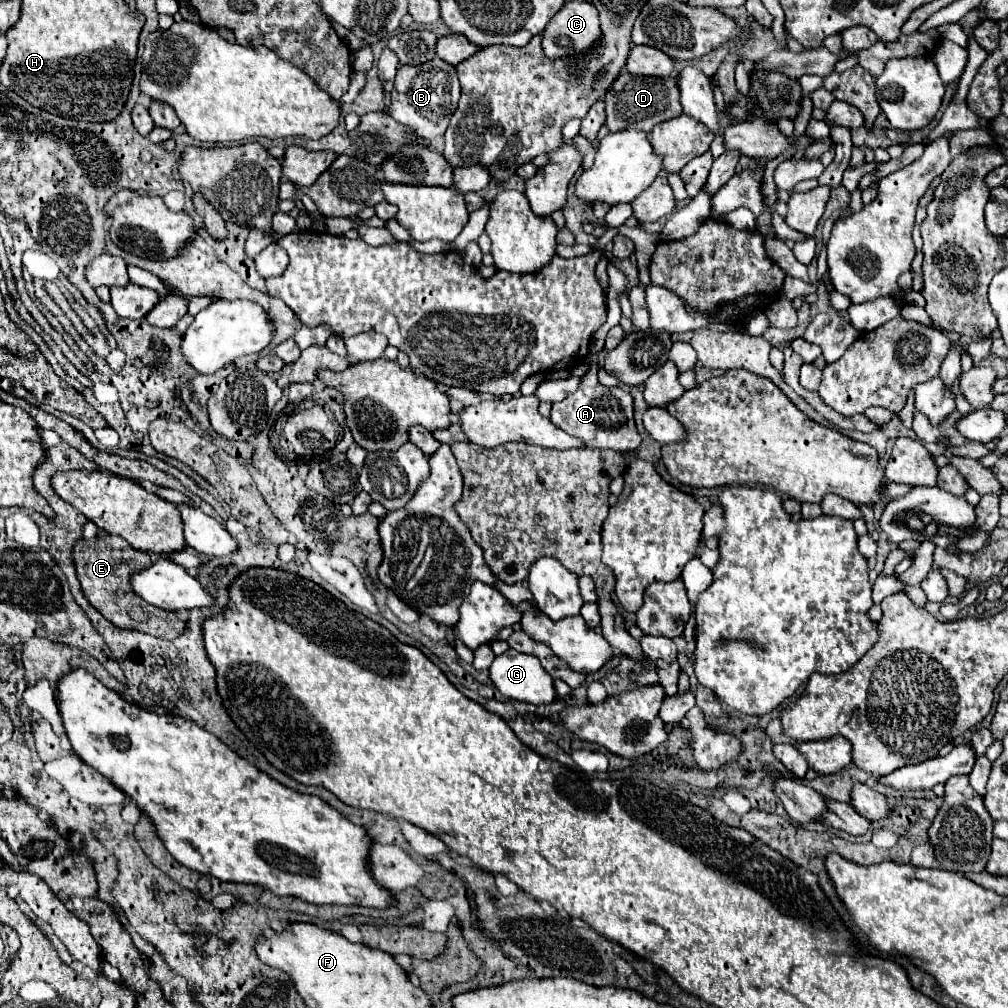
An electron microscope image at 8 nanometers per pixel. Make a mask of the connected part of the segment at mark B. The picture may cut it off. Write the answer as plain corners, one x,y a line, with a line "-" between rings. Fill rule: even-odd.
433,58
423,66
399,66
395,76
395,88
391,92
389,114
407,126
413,126
423,138
439,138
445,134
449,126
449,118
453,116
459,102
461,86
457,80
457,72
451,64
441,58

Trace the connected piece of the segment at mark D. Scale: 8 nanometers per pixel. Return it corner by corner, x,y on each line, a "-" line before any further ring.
621,72
621,76
615,80
611,90
605,96
605,108
607,108
607,126
611,132
625,130
625,128
637,128
643,132
651,132
655,124
675,118
683,112
679,104
679,90
673,78
655,78
655,76
633,76
629,72

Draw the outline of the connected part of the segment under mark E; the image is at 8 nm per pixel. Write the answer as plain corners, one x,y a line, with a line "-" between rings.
107,534
95,536
91,540
79,540
73,556
77,576
81,580
81,588
87,600
115,626
147,632
163,640
175,640
179,634
183,634
183,630
187,630
187,616
179,616
177,612
165,612
157,606
143,602
143,598
131,594
131,574
135,574
135,570
143,570
143,566
151,566
153,562
147,552
139,552
133,546
129,546
123,538

